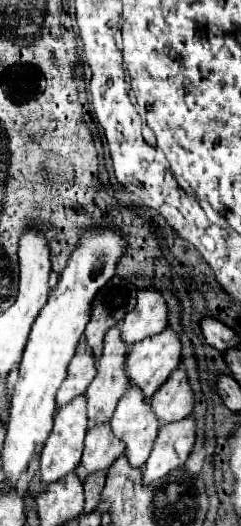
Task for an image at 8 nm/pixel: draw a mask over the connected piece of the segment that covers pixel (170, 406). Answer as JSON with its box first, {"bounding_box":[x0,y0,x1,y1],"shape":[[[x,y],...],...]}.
{"bounding_box":[151,369,193,425],"shape":[[[175,369],[169,379],[159,387],[159,391],[151,397],[151,409],[161,425],[181,421],[191,415],[193,407],[193,391],[187,383],[187,375],[183,369]]]}

